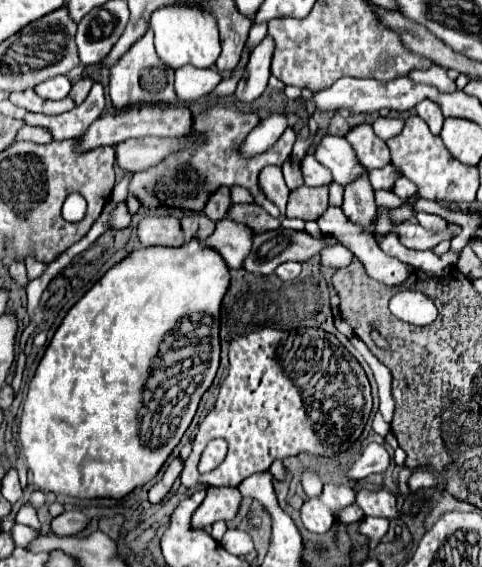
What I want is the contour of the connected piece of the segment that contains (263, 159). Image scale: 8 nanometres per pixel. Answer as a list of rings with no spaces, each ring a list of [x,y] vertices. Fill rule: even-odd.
[[[214,106],[208,108],[204,114],[194,114],[194,132],[204,132],[206,142],[194,148],[180,150],[178,154],[168,156],[164,162],[160,162],[154,168],[148,168],[144,172],[136,172],[132,182],[130,182],[130,192],[150,208],[156,206],[176,206],[176,208],[186,208],[186,210],[196,210],[202,212],[208,196],[218,188],[218,186],[244,186],[250,190],[252,198],[256,204],[260,204],[270,216],[282,218],[279,209],[260,192],[258,188],[258,172],[264,166],[270,164],[282,164],[284,158],[290,156],[296,134],[294,132],[284,132],[278,142],[266,150],[264,154],[256,158],[242,158],[238,154],[238,146],[246,138],[246,134],[260,122],[258,112],[236,112],[226,106]]]

